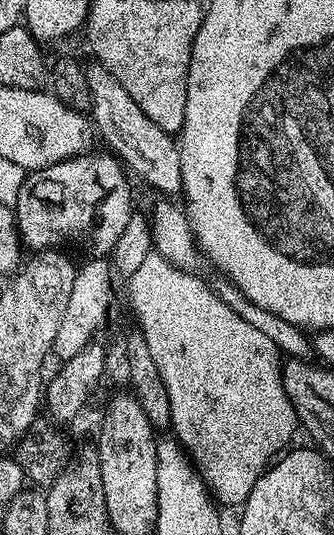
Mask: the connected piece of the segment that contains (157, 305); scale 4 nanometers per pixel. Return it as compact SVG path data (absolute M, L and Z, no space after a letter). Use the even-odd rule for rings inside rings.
M151 253L140 269L128 276L130 307L138 318L137 330L142 332L152 352L152 361L160 369L160 377L164 377L173 434L185 447L211 496L219 504L237 508L246 502L252 485L256 485L275 456L287 446L285 443L293 437L294 430L299 430L300 424L282 384L284 359L278 347L260 329L248 325L240 313L228 309L209 282L198 278L202 277L181 271L163 255Z

